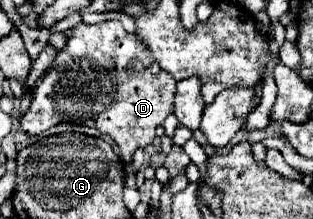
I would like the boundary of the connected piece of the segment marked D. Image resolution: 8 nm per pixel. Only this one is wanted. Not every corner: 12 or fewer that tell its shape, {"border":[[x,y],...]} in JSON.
{"border":[[119,21],[71,27],[27,135],[67,121],[153,143],[177,81]]}

